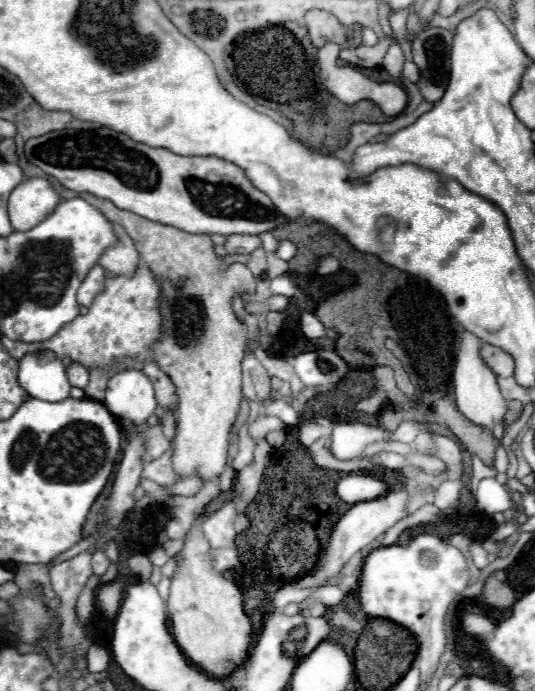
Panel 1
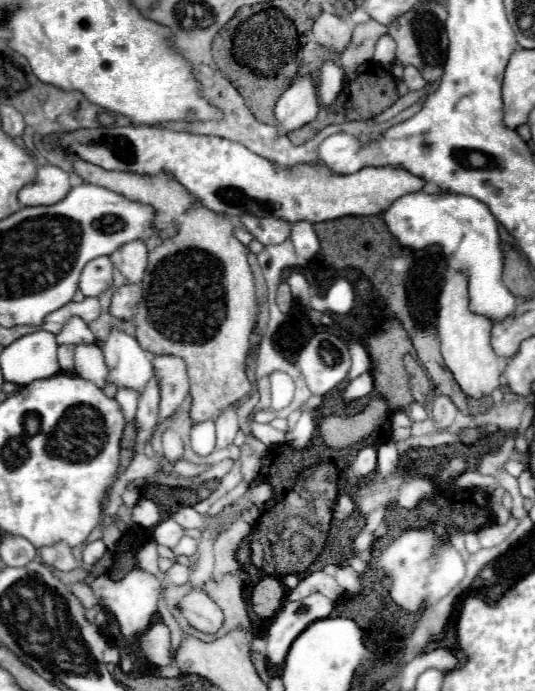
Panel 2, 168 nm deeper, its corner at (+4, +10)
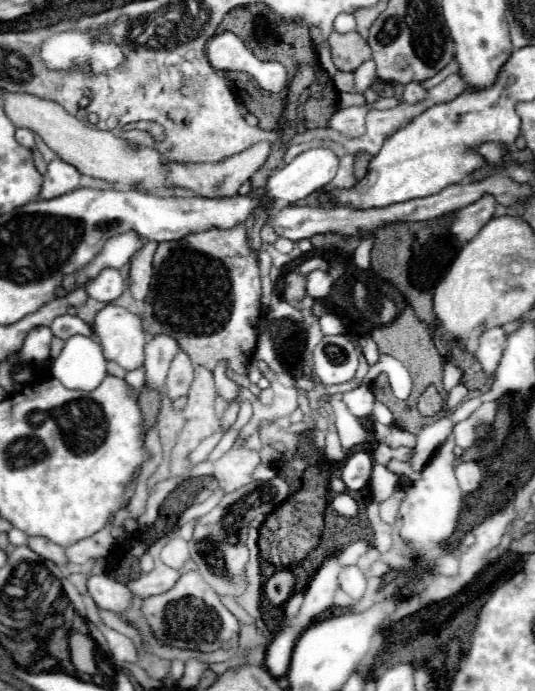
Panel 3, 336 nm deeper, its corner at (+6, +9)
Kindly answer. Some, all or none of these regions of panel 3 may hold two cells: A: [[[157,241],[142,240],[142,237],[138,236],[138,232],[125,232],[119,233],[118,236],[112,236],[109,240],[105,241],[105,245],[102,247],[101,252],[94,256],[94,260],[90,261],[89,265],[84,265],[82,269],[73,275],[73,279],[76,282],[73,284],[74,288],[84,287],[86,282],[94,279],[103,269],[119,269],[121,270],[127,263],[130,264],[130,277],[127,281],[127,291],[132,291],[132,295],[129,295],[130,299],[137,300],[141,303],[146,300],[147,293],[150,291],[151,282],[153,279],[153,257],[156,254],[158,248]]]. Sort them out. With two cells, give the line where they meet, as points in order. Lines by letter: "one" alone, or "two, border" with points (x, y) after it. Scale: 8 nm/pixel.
A: two, border (144, 241), (130, 258), (129, 262)

